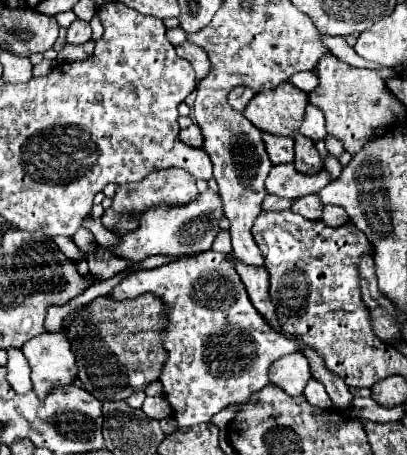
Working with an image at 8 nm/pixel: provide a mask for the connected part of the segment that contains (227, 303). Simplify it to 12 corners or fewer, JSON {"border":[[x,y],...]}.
{"border":[[208,250],[136,270],[114,300],[158,294],[160,374],[178,426],[208,422],[300,352]]}

